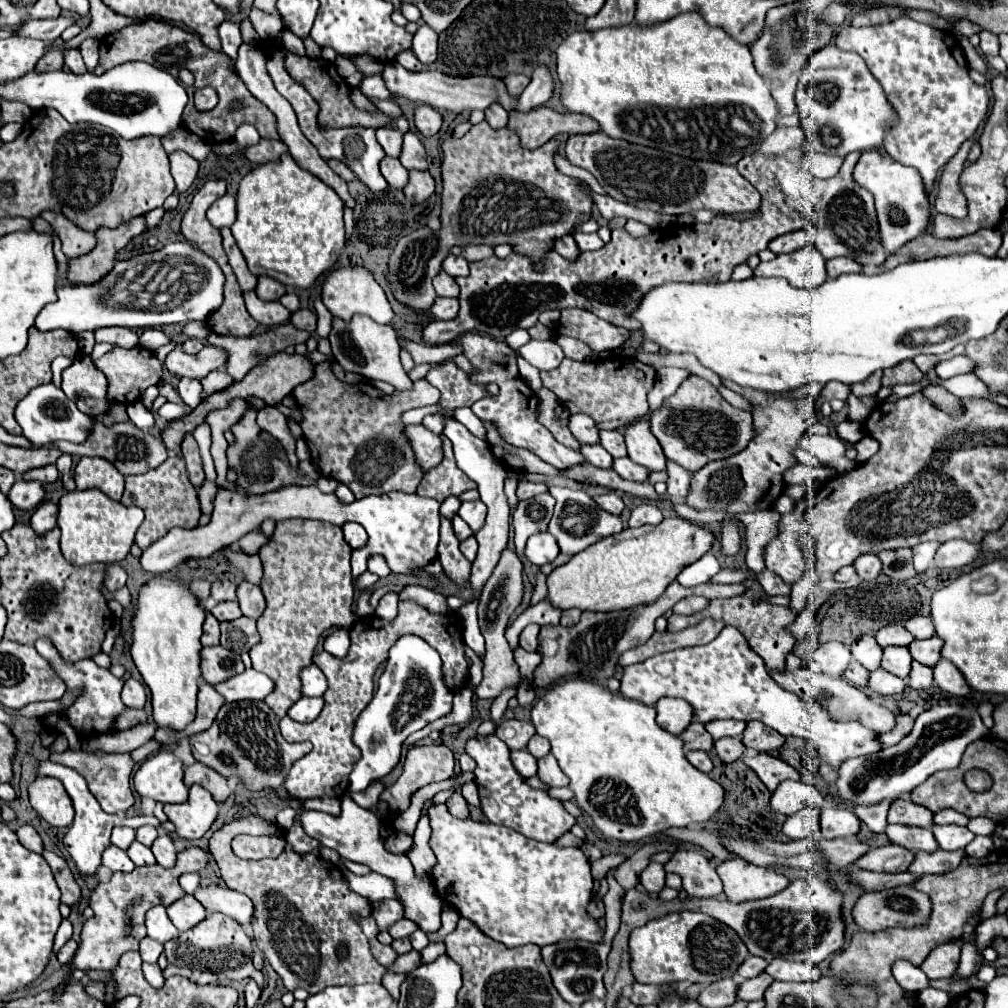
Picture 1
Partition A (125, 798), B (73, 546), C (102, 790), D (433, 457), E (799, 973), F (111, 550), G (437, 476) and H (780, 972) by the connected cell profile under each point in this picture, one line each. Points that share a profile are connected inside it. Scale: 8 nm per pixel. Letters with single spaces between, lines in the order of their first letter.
A C
B F
D
E H
G

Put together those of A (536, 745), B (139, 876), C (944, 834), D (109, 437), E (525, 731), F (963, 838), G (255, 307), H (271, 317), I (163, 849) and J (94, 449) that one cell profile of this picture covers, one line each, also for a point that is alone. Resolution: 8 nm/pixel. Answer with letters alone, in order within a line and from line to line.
A
B
C F
D J
E
G H
I

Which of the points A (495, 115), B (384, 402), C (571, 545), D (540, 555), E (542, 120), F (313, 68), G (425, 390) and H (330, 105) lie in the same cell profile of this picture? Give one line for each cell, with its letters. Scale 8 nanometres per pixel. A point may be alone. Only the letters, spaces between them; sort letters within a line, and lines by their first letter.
A
B G
C
D
E
F H

